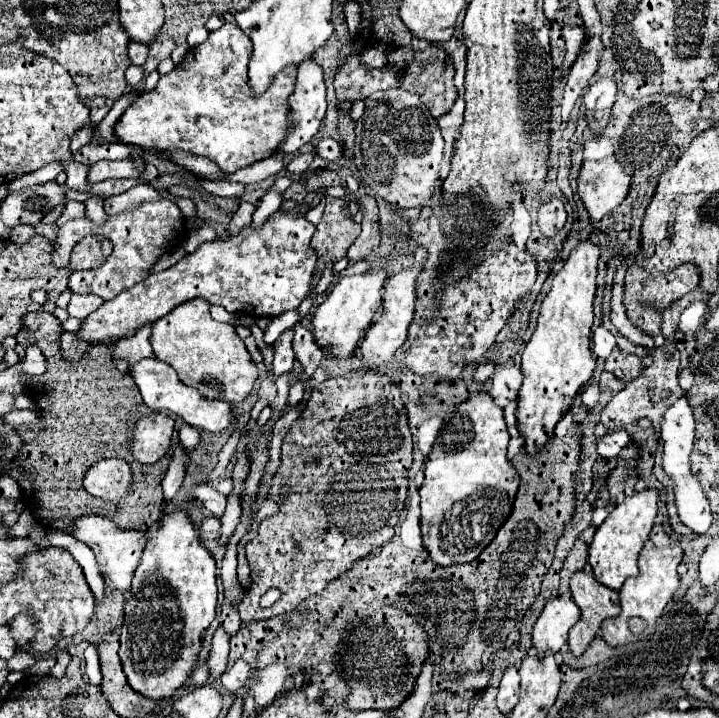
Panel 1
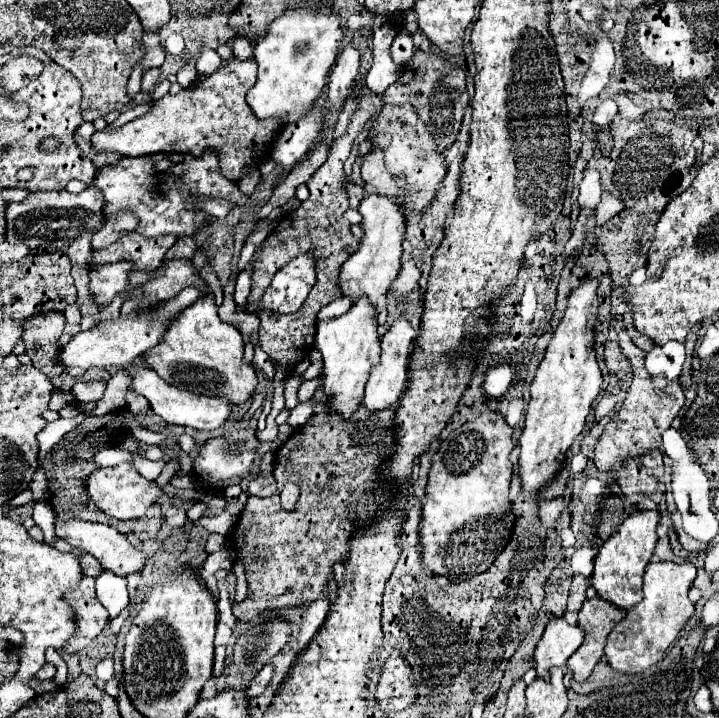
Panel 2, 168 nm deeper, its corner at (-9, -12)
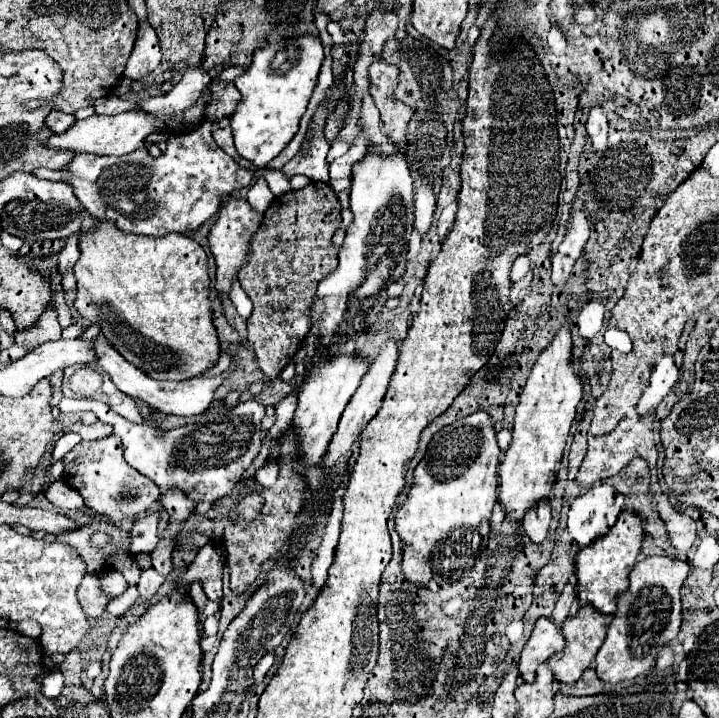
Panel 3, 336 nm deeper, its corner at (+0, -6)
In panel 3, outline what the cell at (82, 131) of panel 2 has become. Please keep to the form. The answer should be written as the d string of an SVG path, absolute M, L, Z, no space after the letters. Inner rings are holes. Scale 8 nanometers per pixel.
M51 112L47 118L45 118L45 124L55 132L55 134L61 134L65 132L67 128L71 128L75 124L75 118L73 114L65 114L65 112Z

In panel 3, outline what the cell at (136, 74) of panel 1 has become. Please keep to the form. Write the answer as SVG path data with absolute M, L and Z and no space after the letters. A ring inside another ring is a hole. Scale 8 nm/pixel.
M139 20L137 40L131 58L125 66L125 76L131 80L141 80L149 72L153 72L159 66L159 62L161 62L161 50L159 50L157 34L147 20Z

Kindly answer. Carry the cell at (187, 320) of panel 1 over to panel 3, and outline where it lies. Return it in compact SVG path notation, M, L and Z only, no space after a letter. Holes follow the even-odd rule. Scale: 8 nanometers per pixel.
M95 220L93 228L87 234L83 234L83 238L79 240L79 260L75 262L75 278L77 278L77 298L75 298L77 312L85 320L89 320L93 324L99 324L101 326L101 334L109 340L109 344L123 358L127 358L131 364L139 366L139 370L145 370L147 376L151 376L155 380L189 380L189 378L195 378L195 376L203 374L205 370L209 370L211 366L217 364L217 360L219 360L219 340L217 340L217 332L215 332L215 326L213 326L211 304L209 304L207 254L201 248L201 244L197 244L189 236L183 236L183 234L165 234L163 238L159 238L159 236L127 234L127 232L119 230L115 226L115 222L97 222Z

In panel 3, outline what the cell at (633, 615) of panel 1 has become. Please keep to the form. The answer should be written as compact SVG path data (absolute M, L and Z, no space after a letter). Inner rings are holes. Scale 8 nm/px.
M647 556L629 574L629 588L617 598L617 612L607 628L607 638L597 652L595 670L603 682L631 680L657 662L659 648L669 644L681 626L681 588L689 564L667 556Z

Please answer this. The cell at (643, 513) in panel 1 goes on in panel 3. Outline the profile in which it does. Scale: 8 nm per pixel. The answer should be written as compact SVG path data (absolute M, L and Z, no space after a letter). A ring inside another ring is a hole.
M621 512L615 526L603 536L597 538L591 546L583 548L575 558L577 568L577 600L579 606L593 606L601 614L613 614L617 596L623 594L629 586L629 572L637 562L643 540L643 522L637 514Z

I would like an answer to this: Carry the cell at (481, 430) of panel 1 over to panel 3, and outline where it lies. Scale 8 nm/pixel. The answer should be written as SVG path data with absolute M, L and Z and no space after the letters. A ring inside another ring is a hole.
M475 412L471 416L459 418L457 422L439 430L429 442L425 458L417 464L413 472L413 486L407 500L401 504L395 516L395 528L403 544L401 570L405 578L415 586L427 586L435 580L439 586L455 580L461 572L473 568L481 552L489 542L489 516L497 504L497 466L499 466L499 446L495 440L495 430L491 416L485 412Z

